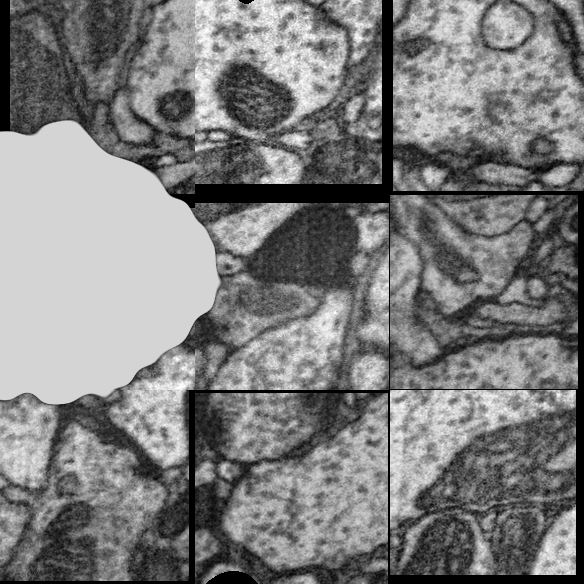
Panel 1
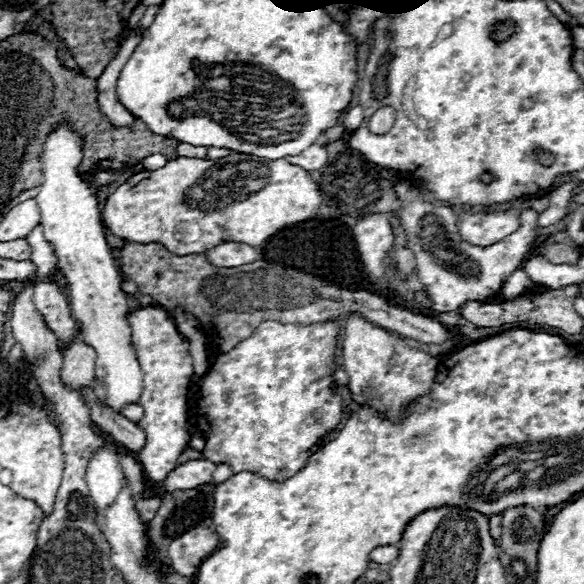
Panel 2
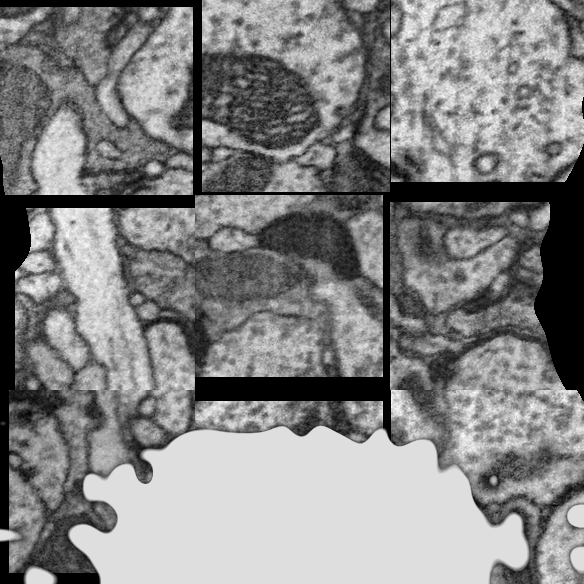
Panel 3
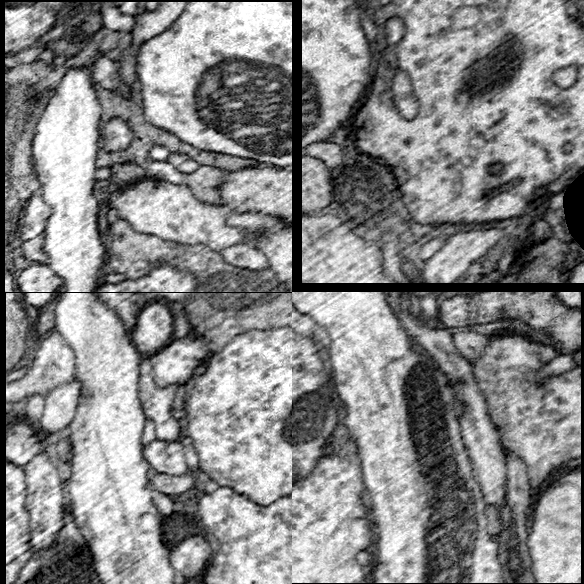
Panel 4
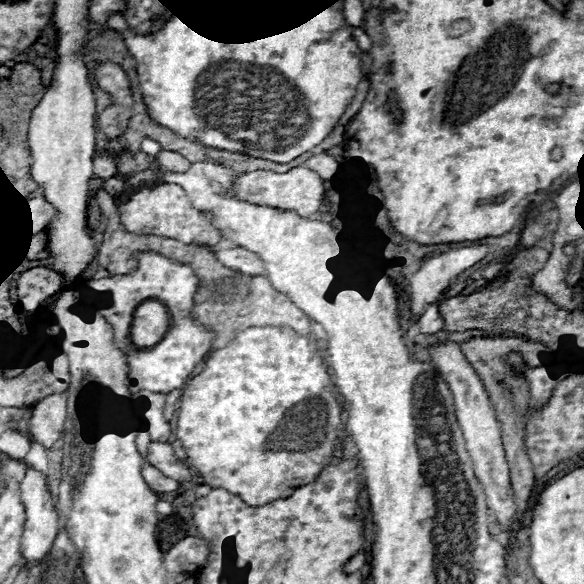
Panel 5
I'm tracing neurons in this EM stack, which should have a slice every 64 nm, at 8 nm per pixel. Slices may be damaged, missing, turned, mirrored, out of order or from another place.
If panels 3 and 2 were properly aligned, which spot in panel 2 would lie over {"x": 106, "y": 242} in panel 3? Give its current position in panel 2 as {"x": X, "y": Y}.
{"x": 92, "y": 229}

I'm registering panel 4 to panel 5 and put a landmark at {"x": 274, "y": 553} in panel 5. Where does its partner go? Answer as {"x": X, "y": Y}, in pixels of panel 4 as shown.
{"x": 279, "y": 553}

